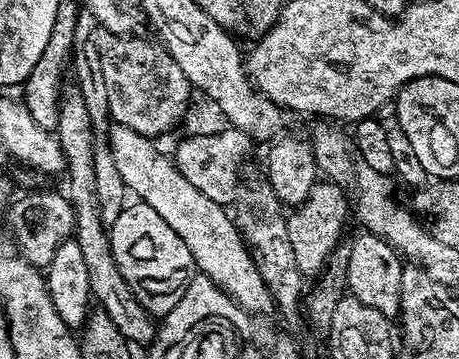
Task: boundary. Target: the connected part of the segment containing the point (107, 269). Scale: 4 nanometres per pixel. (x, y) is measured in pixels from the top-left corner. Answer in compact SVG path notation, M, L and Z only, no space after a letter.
M77 92L65 93L60 99L60 115L55 128L55 136L62 144L64 153L64 169L66 178L69 178L66 197L72 204L72 210L76 214L76 228L74 240L78 248L82 248L82 256L86 256L86 268L90 272L90 284L95 305L114 320L118 332L128 339L129 343L151 343L157 332L157 323L146 308L135 298L134 292L129 288L122 273L118 270L118 264L111 252L109 231L106 229L99 215L99 202L97 185L94 176L95 152L93 150L94 136L90 129L91 118L87 114L83 98Z

